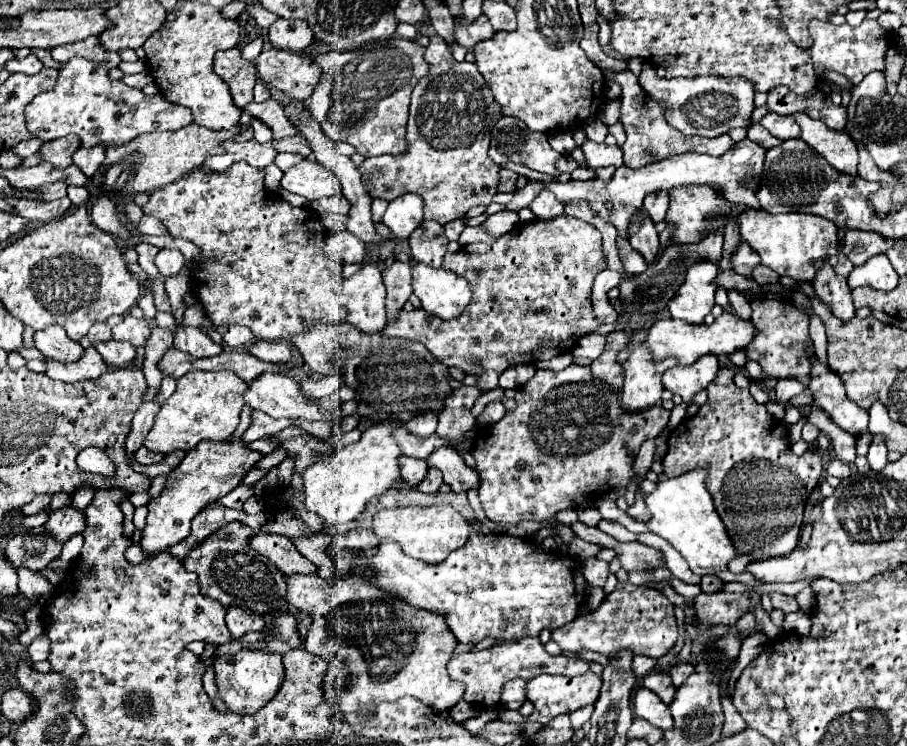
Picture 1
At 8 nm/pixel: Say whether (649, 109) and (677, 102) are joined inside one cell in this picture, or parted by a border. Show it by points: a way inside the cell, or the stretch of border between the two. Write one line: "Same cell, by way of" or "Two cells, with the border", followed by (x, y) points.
Two cells, with the border (638, 84), (649, 97), (664, 101), (667, 104), (666, 115), (668, 122), (678, 130), (681, 130)

